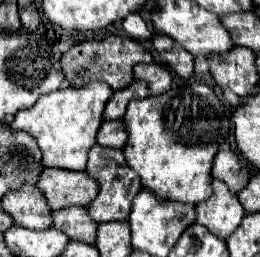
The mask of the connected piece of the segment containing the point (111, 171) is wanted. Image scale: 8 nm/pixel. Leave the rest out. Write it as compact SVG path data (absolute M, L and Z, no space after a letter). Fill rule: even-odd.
M95 144L89 152L89 162L87 162L87 170L89 176L93 176L99 184L101 190L97 194L97 198L89 204L89 214L99 220L99 222L111 222L111 220L127 220L129 212L131 212L131 204L133 198L137 196L137 192L143 188L141 186L141 178L137 176L137 172L133 172L127 166L125 154L119 148L107 148L107 146L99 146Z

